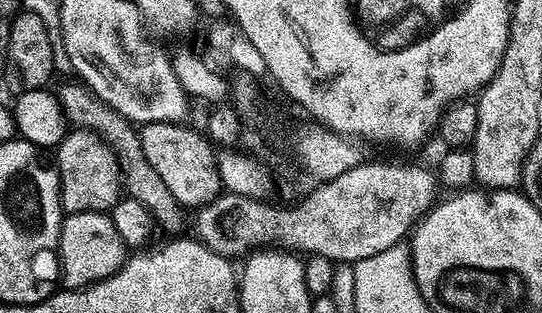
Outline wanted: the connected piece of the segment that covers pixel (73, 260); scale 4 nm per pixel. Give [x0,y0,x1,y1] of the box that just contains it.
[55,210,127,290]

